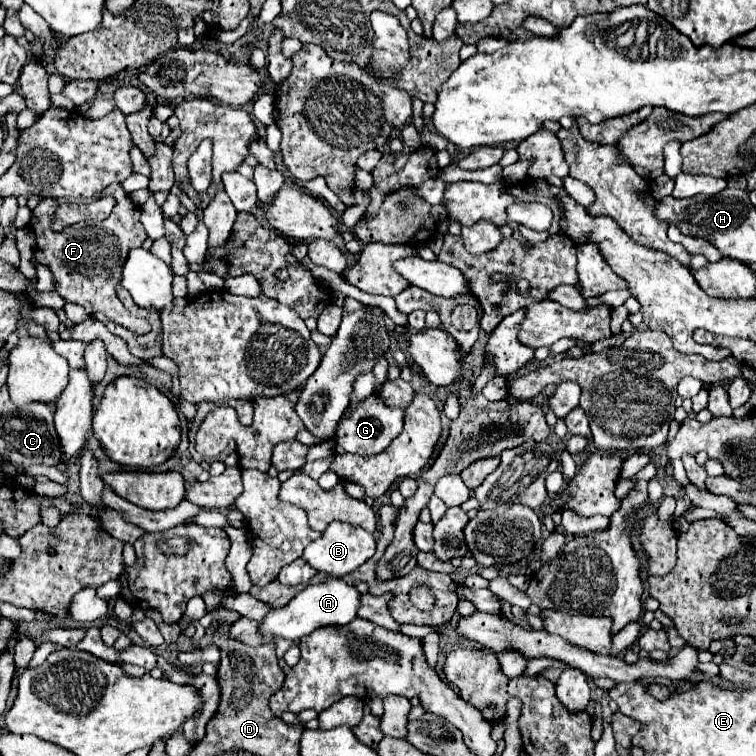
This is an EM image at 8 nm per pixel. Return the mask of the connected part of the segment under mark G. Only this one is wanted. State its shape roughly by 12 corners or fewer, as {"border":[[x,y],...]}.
{"border":[[373,393],[351,405],[335,443],[347,453],[385,451],[403,409]]}

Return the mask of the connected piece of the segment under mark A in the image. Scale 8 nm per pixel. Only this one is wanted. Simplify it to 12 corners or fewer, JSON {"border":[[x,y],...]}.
{"border":[[341,579],[307,585],[261,623],[301,639],[357,617],[361,595]]}

